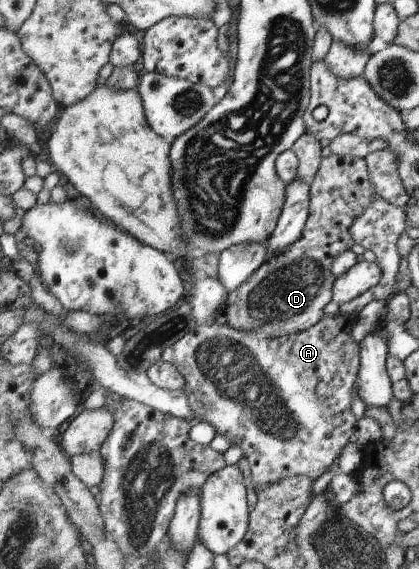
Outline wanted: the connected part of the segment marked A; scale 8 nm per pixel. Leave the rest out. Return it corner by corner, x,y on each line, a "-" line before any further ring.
326,313
324,318
317,323
316,326
311,327
307,331
300,331
299,333
292,333
291,335
284,335
276,338
269,338
254,331
245,331
228,326
224,320
215,321
211,325
196,325
196,328
189,331
172,343
169,348
165,350
164,360
173,363
177,371
184,376
185,387
184,392
187,394
189,405
193,409
193,415
200,421
206,421
221,435
224,435
231,445
238,445
244,457
247,458
251,469
251,485
253,489
261,489
269,483
280,482
285,477
295,477
295,475
307,475
311,479
316,480
320,478
325,471
331,469
333,461
339,457
341,450
345,447
345,443
349,441
349,437
355,431
355,415
351,413
351,389
355,383
355,375
359,369
359,346
360,343
355,343
351,337
351,327
353,327
353,319
349,321
349,317
341,315
340,313

